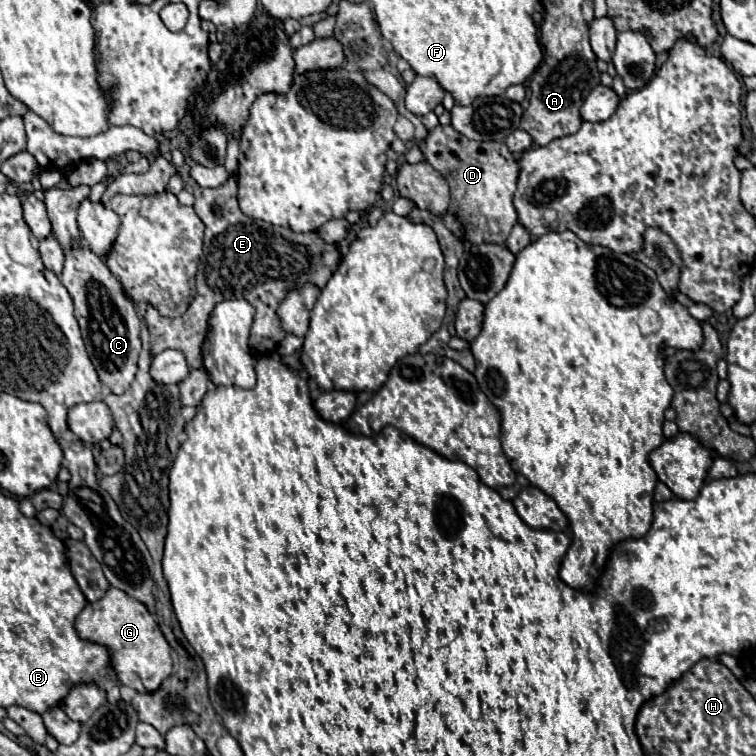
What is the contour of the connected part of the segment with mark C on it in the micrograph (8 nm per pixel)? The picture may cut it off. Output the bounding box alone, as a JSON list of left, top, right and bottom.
[59,245,141,395]

